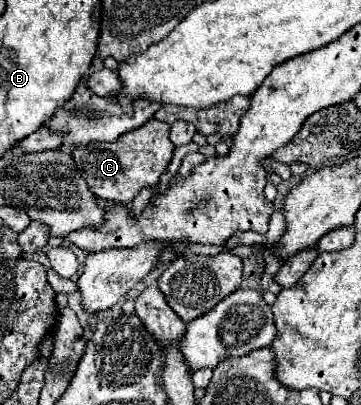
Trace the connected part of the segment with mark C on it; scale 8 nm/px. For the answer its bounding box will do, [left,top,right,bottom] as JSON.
[73,118,175,204]

